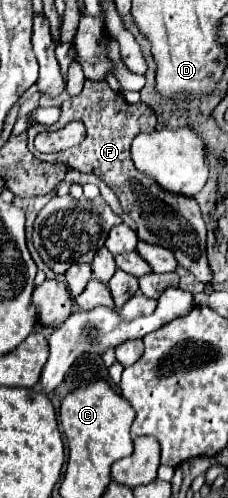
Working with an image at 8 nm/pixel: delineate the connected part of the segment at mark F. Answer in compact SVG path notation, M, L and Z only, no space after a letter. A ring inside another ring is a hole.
M86 82L84 90L62 102L60 106L60 120L52 126L32 126L28 130L28 148L30 152L42 160L42 162L64 162L72 170L96 174L100 180L104 180L114 194L118 196L124 212L136 222L138 238L148 244L158 244L176 256L178 264L192 272L196 280L208 284L212 280L212 270L208 266L206 258L206 226L200 214L200 208L194 198L176 196L170 192L164 192L156 186L152 178L142 174L134 168L130 160L130 144L140 132L152 132L156 128L156 114L150 106L144 102L128 104L122 94L116 94L106 82ZM72 120L80 120L86 126L86 140L58 153L44 154L34 148L32 140L38 132L44 130L58 130L62 124L68 124Z

